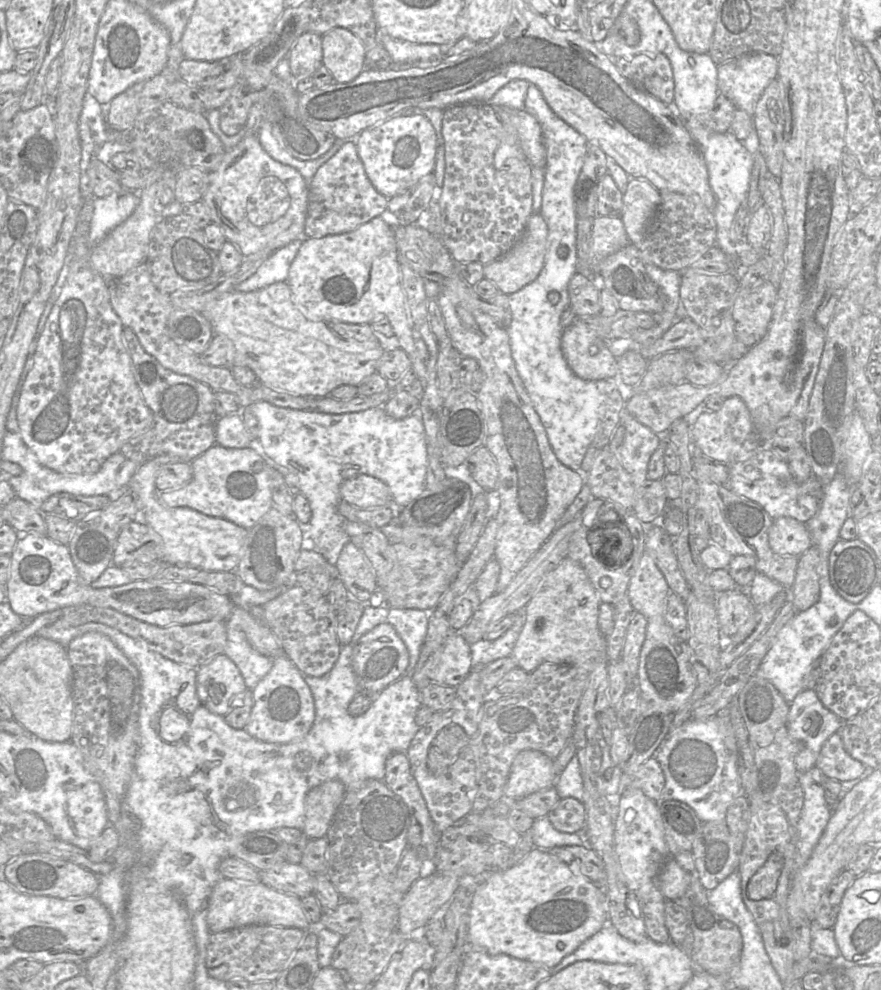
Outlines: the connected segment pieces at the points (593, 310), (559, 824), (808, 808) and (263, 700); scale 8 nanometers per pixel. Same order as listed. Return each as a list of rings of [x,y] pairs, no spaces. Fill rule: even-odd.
[[[576,272],[568,285],[570,306],[579,316],[592,316],[599,313],[600,286],[596,279]]]
[[[576,798],[560,799],[547,817],[559,832],[580,833],[585,827],[585,807]]]
[[[817,767],[798,774],[804,793],[804,803],[798,820],[796,843],[796,870],[806,864],[822,836],[832,814],[827,804],[823,784],[826,776]]]
[[[283,653],[273,658],[271,670],[250,689],[253,706],[245,730],[254,738],[268,743],[287,744],[302,739],[315,720],[315,705],[305,676]]]

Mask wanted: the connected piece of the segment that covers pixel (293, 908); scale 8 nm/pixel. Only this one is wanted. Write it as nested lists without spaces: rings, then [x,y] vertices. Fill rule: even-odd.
[[[221,878],[211,892],[206,921],[210,933],[255,924],[298,928],[303,931],[315,927],[310,923],[301,899],[297,896],[277,891],[262,882],[237,882],[227,878]]]

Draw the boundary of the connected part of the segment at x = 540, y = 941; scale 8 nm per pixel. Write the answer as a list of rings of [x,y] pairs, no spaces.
[[[533,848],[519,863],[506,869],[495,869],[493,874],[473,893],[468,926],[468,945],[490,955],[507,954],[552,969],[565,956],[608,924],[606,892],[585,879],[549,853]]]

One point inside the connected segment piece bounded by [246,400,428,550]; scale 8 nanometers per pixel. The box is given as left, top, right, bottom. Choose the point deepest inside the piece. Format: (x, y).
(322, 449)

